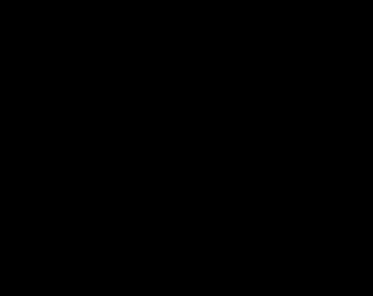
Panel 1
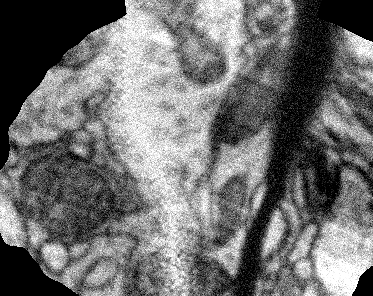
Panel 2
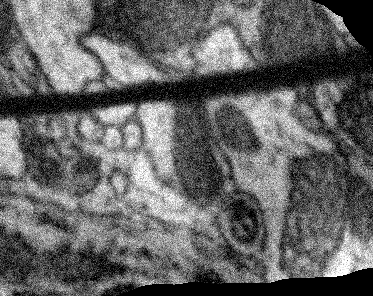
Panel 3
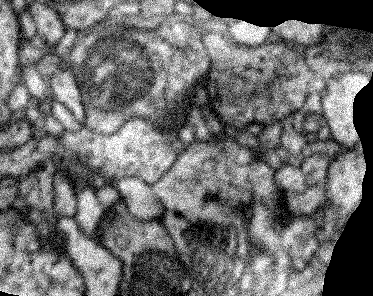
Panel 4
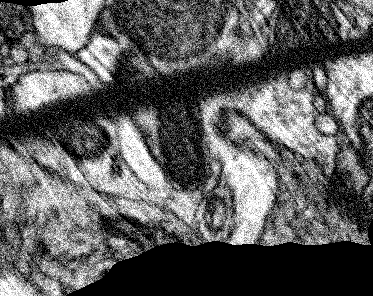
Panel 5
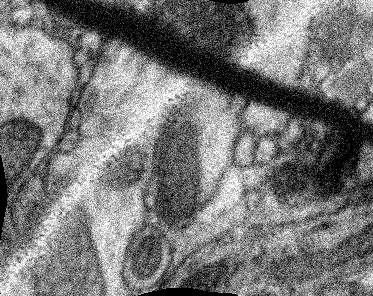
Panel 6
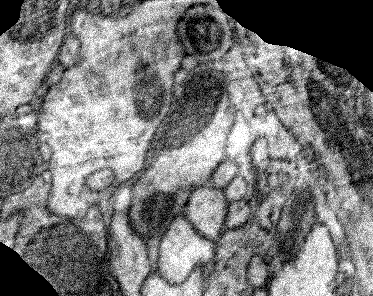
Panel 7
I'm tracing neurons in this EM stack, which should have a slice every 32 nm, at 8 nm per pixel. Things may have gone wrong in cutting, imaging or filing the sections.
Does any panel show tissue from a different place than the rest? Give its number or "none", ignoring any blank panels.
4

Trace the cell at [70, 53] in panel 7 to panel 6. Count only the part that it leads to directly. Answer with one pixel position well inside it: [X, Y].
[68, 142]

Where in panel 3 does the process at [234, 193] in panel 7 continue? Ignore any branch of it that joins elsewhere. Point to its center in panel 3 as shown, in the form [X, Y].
[113, 137]

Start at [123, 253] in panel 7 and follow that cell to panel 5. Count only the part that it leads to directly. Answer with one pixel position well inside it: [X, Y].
[100, 54]

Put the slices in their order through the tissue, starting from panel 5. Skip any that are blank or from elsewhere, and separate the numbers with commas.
5, 2, 6, 3, 7

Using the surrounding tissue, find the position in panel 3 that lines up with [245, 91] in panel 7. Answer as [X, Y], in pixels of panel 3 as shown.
[170, 210]

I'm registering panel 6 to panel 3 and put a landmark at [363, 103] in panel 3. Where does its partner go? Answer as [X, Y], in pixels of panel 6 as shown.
[14, 131]

